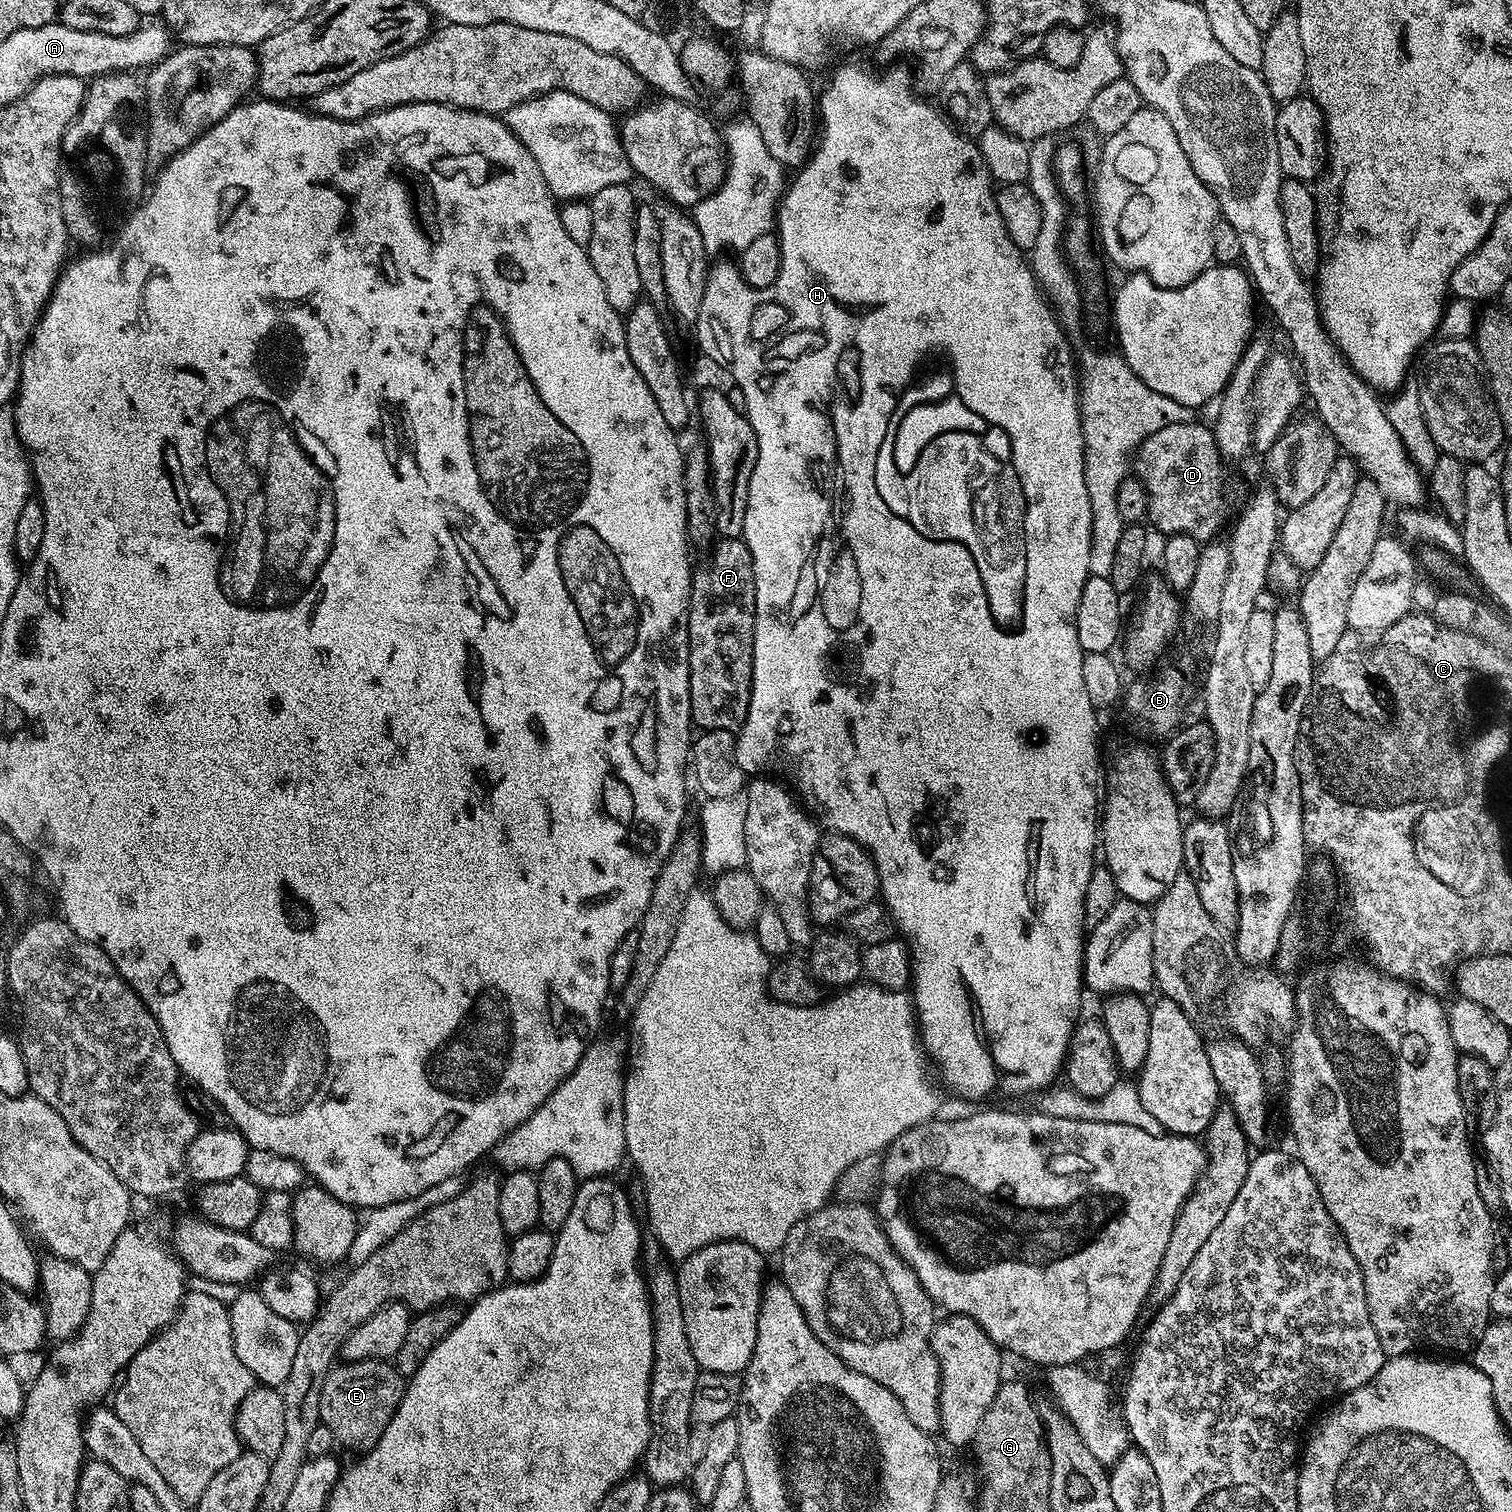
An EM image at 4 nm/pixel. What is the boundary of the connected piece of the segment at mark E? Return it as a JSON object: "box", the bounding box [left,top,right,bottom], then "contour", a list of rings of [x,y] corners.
{"box":[320,1360,405,1454],"contour":[[[382,1360],[337,1363],[322,1383],[320,1423],[334,1434],[341,1449],[353,1448],[356,1454],[366,1453],[376,1445],[378,1438],[382,1438],[386,1426],[390,1426],[405,1387],[405,1377],[391,1363]]]}

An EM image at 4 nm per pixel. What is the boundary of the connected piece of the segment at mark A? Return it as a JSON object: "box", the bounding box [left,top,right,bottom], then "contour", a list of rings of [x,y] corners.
{"box":[18,22,170,79],"contour":[[[53,22],[18,29],[18,48],[34,48],[34,79],[54,74],[70,74],[81,78],[104,76],[107,72],[131,73],[132,68],[151,69],[159,60],[169,55],[168,36],[170,32],[163,23],[141,23],[130,34],[94,34],[90,30],[70,30],[70,26]]]}

